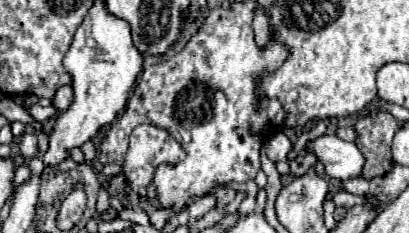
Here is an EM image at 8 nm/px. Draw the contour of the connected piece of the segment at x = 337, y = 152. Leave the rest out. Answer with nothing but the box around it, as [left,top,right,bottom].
[308,135,366,179]

